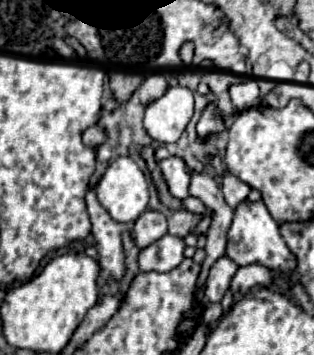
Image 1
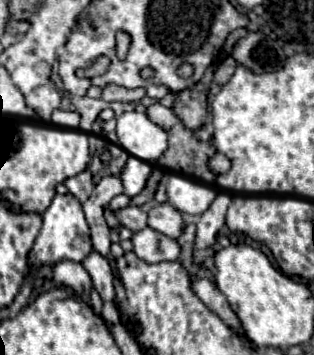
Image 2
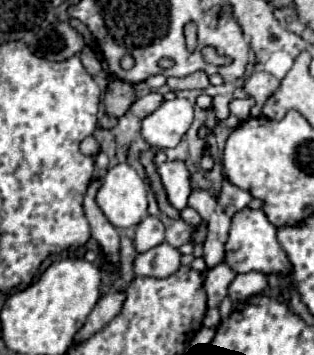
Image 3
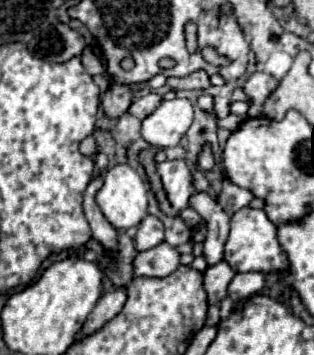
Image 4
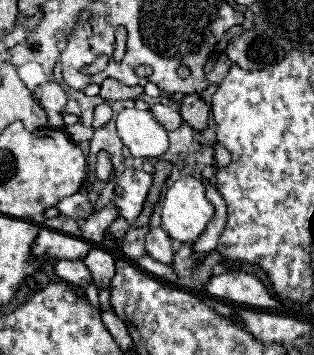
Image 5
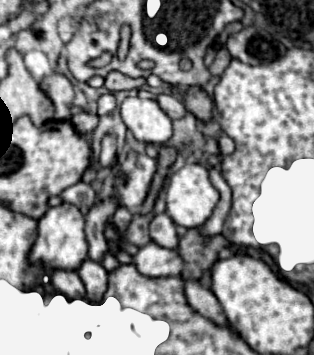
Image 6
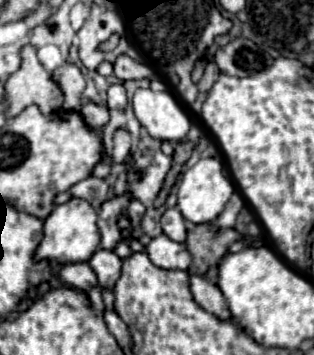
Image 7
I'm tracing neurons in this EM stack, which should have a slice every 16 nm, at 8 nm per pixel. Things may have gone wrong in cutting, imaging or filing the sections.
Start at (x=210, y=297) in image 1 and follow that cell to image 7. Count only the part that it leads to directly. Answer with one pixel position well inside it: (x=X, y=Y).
(x=105, y=264)

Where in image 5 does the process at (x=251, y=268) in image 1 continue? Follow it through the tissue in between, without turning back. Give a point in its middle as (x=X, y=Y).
(x=76, y=273)

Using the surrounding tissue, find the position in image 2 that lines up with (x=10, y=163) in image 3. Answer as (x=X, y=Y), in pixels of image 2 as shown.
(x=299, y=181)

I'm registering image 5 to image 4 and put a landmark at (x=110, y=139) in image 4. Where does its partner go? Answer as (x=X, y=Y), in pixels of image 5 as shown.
(x=199, y=150)

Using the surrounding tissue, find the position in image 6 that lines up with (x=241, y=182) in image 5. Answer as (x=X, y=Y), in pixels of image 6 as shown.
(x=245, y=169)

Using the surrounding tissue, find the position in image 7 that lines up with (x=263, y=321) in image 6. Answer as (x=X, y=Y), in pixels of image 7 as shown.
(x=270, y=314)

